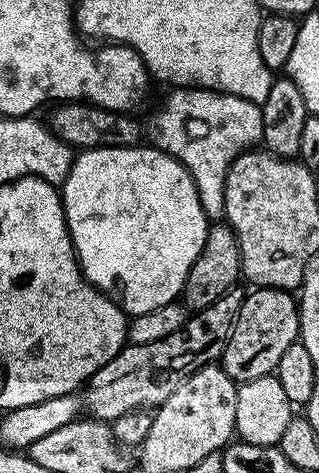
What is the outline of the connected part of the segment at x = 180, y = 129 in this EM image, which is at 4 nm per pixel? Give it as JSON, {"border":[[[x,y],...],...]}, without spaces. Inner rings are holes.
{"border":[[[178,88],[165,100],[161,109],[153,116],[151,126],[148,125],[153,140],[152,145],[161,152],[175,157],[192,176],[196,190],[199,192],[200,205],[211,222],[220,221],[225,214],[226,176],[231,162],[242,152],[256,147],[262,141],[263,118],[260,105],[249,99],[226,92],[211,91],[207,88]]]}

